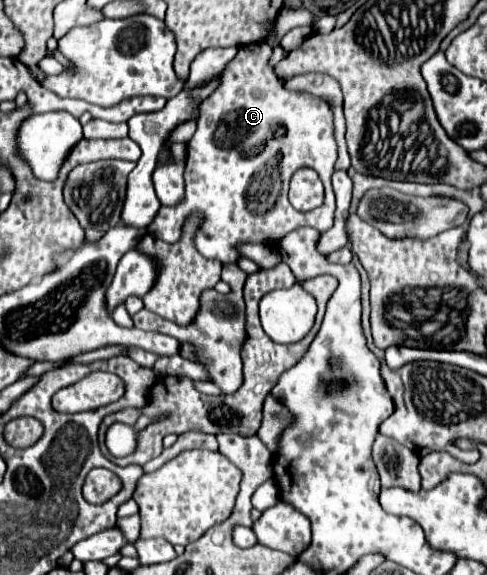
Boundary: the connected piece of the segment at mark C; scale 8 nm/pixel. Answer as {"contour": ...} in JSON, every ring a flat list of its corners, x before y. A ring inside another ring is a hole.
{"contour":[[257,42,255,46,241,46,239,52,237,52,237,56,233,58,233,62,227,64,227,68,225,68,225,72,223,72,223,78,221,78,221,86,215,90,213,96,209,96,209,98,205,100,205,106,201,106,201,118,197,120,197,132,195,132,193,138,187,142,187,152,189,152,189,156,187,156,187,168,185,168,185,196,183,196,183,200,181,200,179,204,175,204,175,206,161,206,161,208,159,208,157,216,153,218,153,222,151,222,149,228,147,228,147,232,149,232,151,236,155,236,155,238,159,238,159,240,165,240,165,242,169,242,169,244,179,242,179,240,181,240,181,226,183,226,187,214,193,212,193,210,201,210,201,212,205,214,205,222,203,222,201,230,197,232,197,250,199,250,205,258,215,258,215,260,219,260,221,264,235,264,235,262,241,258,241,254,239,254,239,250,237,250,239,244,249,242,249,244,277,246,279,240,281,240,285,234,289,234,291,230,295,230,295,228,311,226,311,228,317,228,319,232,325,232,325,230,329,230,329,228,333,226,335,196,333,196,333,188,331,188,331,174,333,174,333,166,335,166,335,160,337,160,337,142,335,142,335,132,333,132,333,112,331,112,331,108,329,108,321,98,315,98,313,94,287,90,283,78,281,78,281,76,275,72,275,68,271,66,271,54,273,54,273,48,271,48,267,42],[303,166,313,168,313,170,321,176,321,182,325,184,325,202,323,202,323,206,315,208,313,212,297,212,297,210,293,210,293,206,291,206,289,200,287,200,289,180,291,180,293,172,299,170,299,168,303,168]]}

